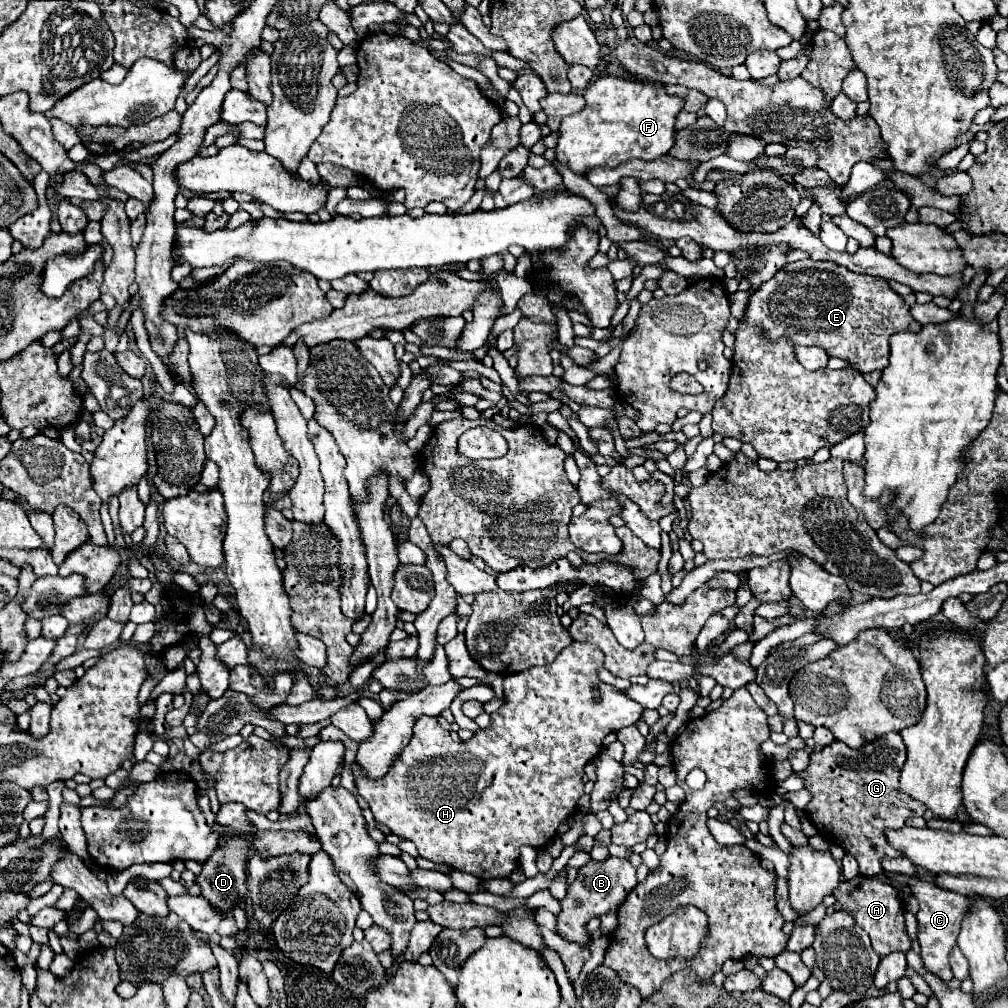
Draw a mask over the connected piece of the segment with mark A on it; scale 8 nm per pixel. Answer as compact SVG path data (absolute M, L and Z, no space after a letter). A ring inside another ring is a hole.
M856 876L854 880L844 880L832 896L842 904L842 910L852 914L856 922L866 930L866 934L872 940L874 950L880 956L886 956L890 952L908 952L910 950L910 938L904 930L904 904L898 896L898 890L878 878L866 878Z

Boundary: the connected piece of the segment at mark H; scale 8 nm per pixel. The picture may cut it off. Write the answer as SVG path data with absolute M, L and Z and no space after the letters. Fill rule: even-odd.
M572 642L568 648L564 648L564 652L560 652L560 656L556 656L556 660L548 666L536 666L524 672L518 672L516 676L504 676L504 704L502 708L498 708L496 712L490 714L492 722L488 728L480 728L478 732L474 732L474 736L468 742L454 742L448 734L448 730L444 730L438 720L434 716L420 716L414 722L414 732L412 738L408 742L408 746L400 752L400 756L394 760L392 768L380 778L380 780L370 780L368 776L364 776L362 766L358 762L352 764L352 774L354 774L354 782L356 788L360 792L360 796L370 804L370 810L374 814L376 822L382 822L390 828L390 832L394 832L400 838L412 840L420 852L422 858L428 858L436 864L446 864L454 870L472 874L480 880L492 880L492 878L506 878L510 880L510 874L516 872L520 868L520 846L528 844L536 850L546 848L546 844L552 840L552 836L556 834L556 828L560 826L560 822L564 822L566 818L570 818L576 812L576 804L578 798L584 794L584 766L588 762L592 762L600 750L602 750L602 738L612 732L612 730L620 730L622 726L628 724L636 724L636 720L640 718L642 710L640 704L634 704L634 700L628 700L624 694L620 694L620 690L616 690L614 686L602 684L596 676L596 668L600 668L604 664L604 654L594 648L594 644L586 644L586 642ZM598 684L600 686L600 702L592 700L592 686Z

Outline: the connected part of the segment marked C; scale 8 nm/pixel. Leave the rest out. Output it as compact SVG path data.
M914 878L914 880L920 882L920 886L916 886L916 892L914 892L914 888L910 888L910 890L916 896L916 900L920 902L916 922L918 922L918 942L920 942L920 948L922 948L920 956L922 956L924 968L928 972L936 974L942 982L950 982L954 976L952 976L952 970L950 970L950 964L948 964L948 956L950 956L950 950L956 946L956 938L958 938L958 932L960 932L962 918L970 908L970 898L966 898L962 894L956 894L956 892L936 888L932 882L926 882L926 880L920 880L920 878Z

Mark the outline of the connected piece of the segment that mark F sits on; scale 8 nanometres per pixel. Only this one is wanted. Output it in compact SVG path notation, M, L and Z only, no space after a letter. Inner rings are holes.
M602 74L588 86L584 100L584 112L562 120L560 140L556 146L558 160L570 164L578 176L582 176L586 168L616 168L632 158L654 160L668 154L668 150L674 146L674 122L684 106L684 100L670 96L662 84Z

